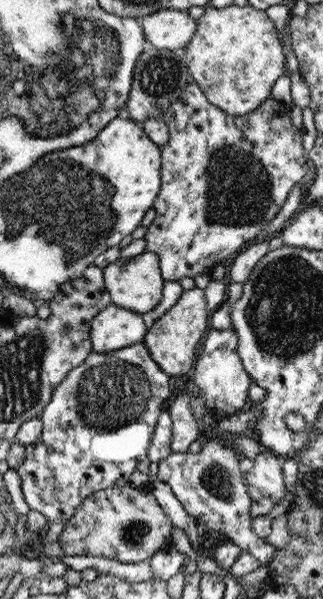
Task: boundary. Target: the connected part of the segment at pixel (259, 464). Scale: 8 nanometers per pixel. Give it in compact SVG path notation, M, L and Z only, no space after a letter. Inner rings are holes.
M260 447L259 454L253 459L253 468L245 474L249 495L252 498L251 514L254 518L267 515L285 495L284 470L281 459L269 449Z

